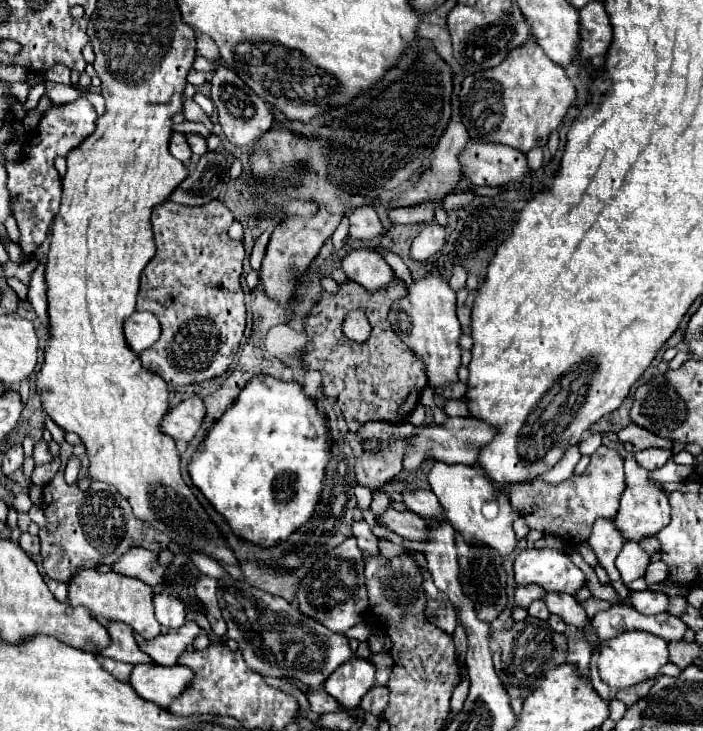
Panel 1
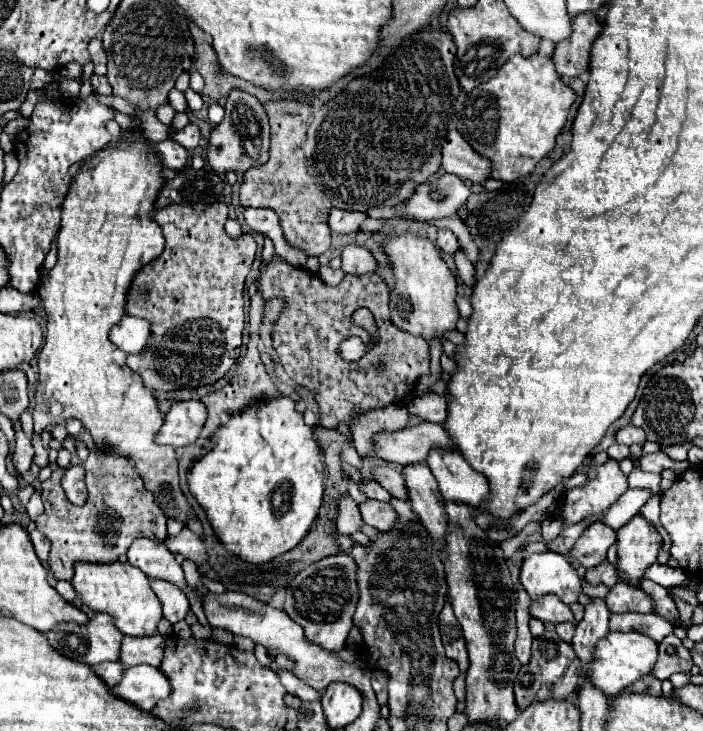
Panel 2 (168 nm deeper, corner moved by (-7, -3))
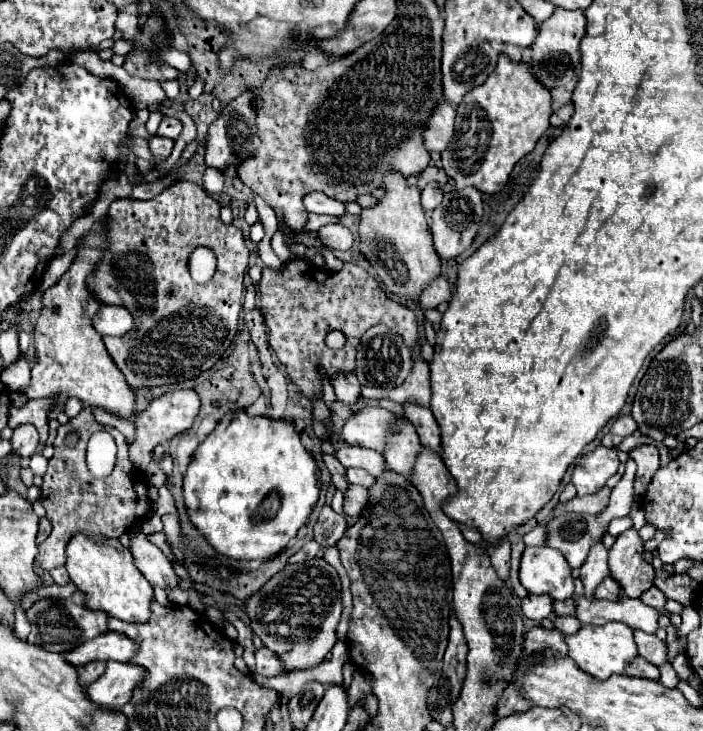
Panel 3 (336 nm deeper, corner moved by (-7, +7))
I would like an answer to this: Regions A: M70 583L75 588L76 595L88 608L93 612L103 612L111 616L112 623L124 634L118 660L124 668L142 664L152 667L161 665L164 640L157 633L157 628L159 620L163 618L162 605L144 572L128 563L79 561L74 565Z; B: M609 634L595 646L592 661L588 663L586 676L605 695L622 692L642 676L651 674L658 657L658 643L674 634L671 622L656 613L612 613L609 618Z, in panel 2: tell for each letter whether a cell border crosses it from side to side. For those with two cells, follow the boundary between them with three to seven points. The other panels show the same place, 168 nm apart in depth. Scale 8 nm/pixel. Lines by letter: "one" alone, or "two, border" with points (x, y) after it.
A: two, border (156, 633), (141, 636), (124, 636)
B: two, border (610, 632), (638, 631), (658, 642)

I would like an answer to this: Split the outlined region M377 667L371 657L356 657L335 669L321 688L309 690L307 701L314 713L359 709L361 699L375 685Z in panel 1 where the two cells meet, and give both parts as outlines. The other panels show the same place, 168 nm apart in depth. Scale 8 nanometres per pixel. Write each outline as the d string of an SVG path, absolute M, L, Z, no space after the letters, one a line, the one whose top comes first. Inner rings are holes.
M356 657L335 669L323 689L332 695L345 710L359 709L361 699L375 685L377 667L371 657Z
M323 687L316 690L309 690L307 694L307 701L310 702L310 708L314 713L327 714L327 713L338 713L344 711L343 705L329 695Z

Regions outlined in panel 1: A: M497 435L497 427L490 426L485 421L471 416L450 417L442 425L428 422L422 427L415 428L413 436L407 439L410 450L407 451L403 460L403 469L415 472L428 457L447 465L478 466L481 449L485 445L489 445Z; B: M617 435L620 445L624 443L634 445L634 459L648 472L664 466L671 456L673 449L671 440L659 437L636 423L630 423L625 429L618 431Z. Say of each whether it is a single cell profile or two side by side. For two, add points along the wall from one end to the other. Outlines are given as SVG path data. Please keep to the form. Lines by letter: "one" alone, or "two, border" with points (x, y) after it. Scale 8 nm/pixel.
A: one
B: two, border (671, 450), (659, 447), (645, 447), (635, 451)

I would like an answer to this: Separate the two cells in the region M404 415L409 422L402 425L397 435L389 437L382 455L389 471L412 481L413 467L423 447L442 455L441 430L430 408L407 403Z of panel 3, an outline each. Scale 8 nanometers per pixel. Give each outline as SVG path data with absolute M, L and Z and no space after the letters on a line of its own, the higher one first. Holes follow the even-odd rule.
M407 403L404 404L404 415L410 425L416 427L421 444L435 454L442 455L441 430L431 409L419 404Z
M408 422L402 425L397 435L389 437L382 455L385 457L389 471L402 474L404 478L412 481L413 467L423 447L416 427Z

